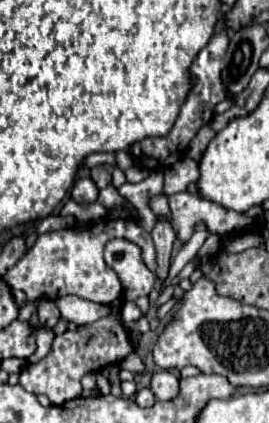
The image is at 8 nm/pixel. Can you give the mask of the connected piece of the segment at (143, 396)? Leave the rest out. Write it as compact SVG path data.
M144 387L144 389L140 389L140 391L136 393L134 401L136 401L140 407L150 407L150 405L156 401L156 397L154 397L154 393L152 393L148 387Z

